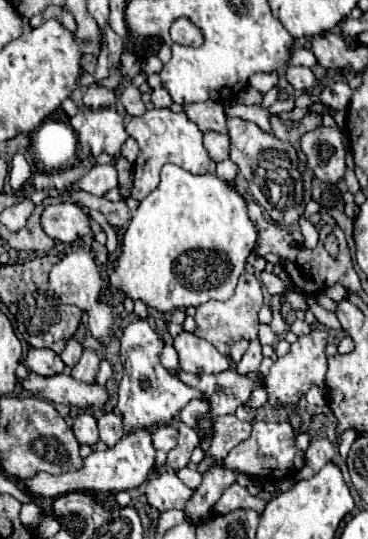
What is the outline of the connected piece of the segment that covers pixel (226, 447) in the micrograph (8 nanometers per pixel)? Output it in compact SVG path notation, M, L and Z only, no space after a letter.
M233 414L215 418L215 436L213 436L211 448L207 452L207 458L199 464L197 470L201 474L205 474L213 462L223 462L223 458L231 452L231 448L235 448L239 442L247 440L249 434L251 434L251 422L239 420Z

